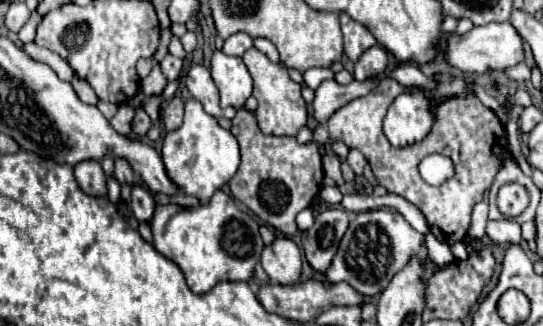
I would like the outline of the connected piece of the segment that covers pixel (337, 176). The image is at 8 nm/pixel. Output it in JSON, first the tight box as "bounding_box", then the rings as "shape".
{"bounding_box":[323,159,345,187],"shape":[[[323,159],[323,169],[325,169],[325,175],[329,175],[329,177],[333,177],[335,181],[337,181],[337,185],[339,187],[343,187],[345,185],[345,181],[343,181],[343,177],[341,177],[341,169],[339,169],[339,159]]]}

